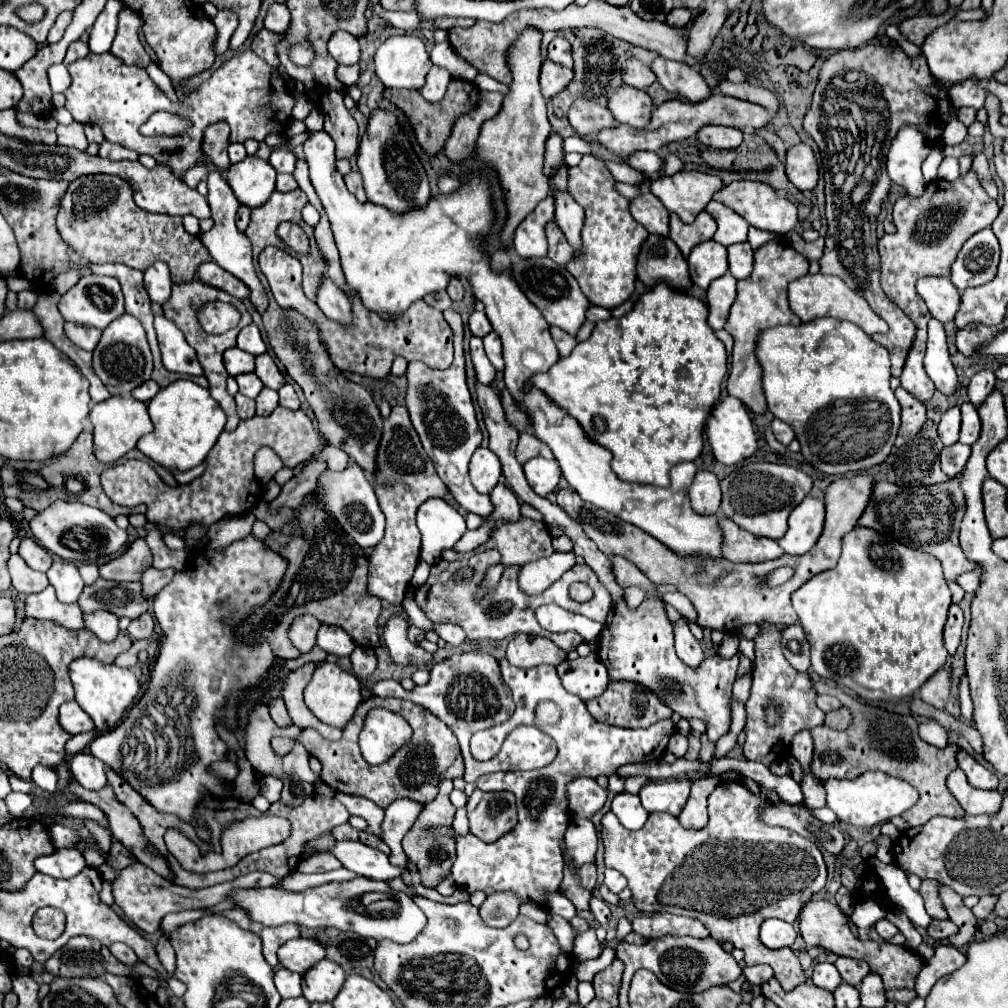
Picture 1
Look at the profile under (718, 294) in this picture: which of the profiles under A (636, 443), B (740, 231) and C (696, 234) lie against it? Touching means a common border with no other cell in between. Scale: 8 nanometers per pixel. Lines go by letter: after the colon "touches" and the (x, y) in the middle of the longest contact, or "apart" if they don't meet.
A: touches (708, 315)
B: apart
C: apart

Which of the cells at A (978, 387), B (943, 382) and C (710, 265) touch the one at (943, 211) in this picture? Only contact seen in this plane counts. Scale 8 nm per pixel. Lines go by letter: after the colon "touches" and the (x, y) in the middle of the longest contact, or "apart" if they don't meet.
A: apart
B: touches (924, 356)
C: apart

